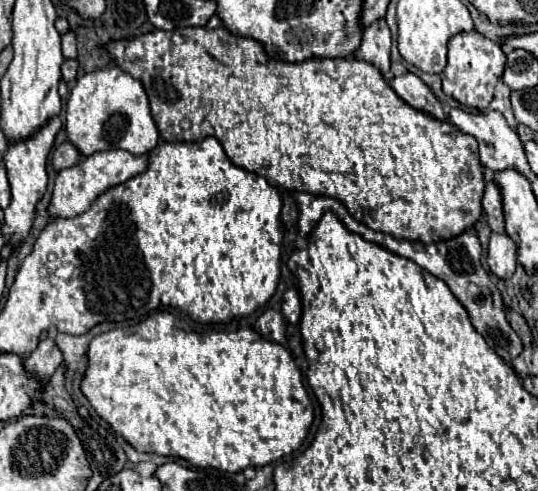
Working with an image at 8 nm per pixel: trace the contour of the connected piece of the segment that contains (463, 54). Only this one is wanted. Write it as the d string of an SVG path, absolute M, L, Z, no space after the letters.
M461 32L449 40L449 54L447 54L447 66L441 74L443 78L443 92L463 106L485 110L489 102L493 100L495 84L501 80L501 74L505 70L505 54L501 46L487 36L479 32Z

